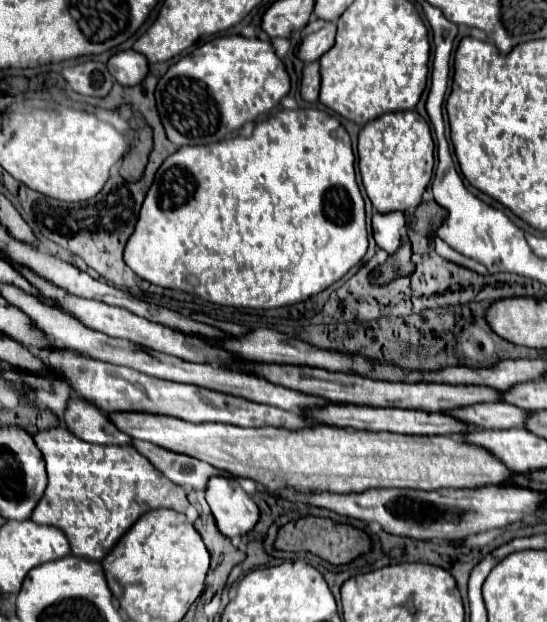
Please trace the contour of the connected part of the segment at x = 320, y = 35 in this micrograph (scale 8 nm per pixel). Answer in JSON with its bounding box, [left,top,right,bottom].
[296,18,336,62]

